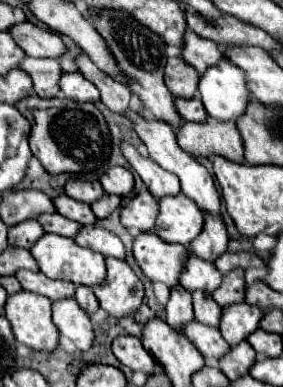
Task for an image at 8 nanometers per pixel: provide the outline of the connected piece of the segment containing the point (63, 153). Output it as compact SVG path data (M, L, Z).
M58 97L52 99L50 109L36 109L32 99L26 99L16 107L30 117L30 149L50 175L74 173L98 179L98 175L104 173L112 153L112 137L104 115L94 103L76 103L72 99Z

